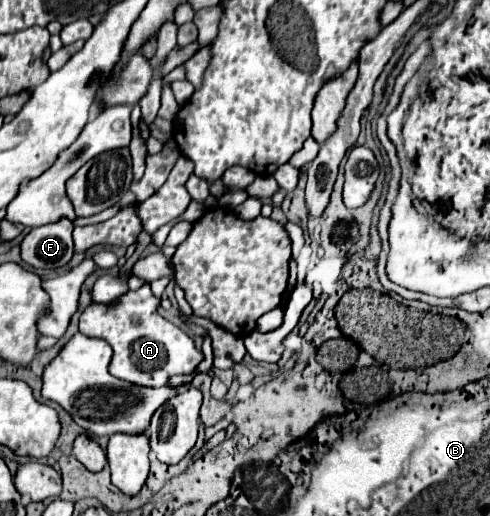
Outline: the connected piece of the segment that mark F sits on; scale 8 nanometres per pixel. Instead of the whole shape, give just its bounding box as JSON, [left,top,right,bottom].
[20,218,74,270]

